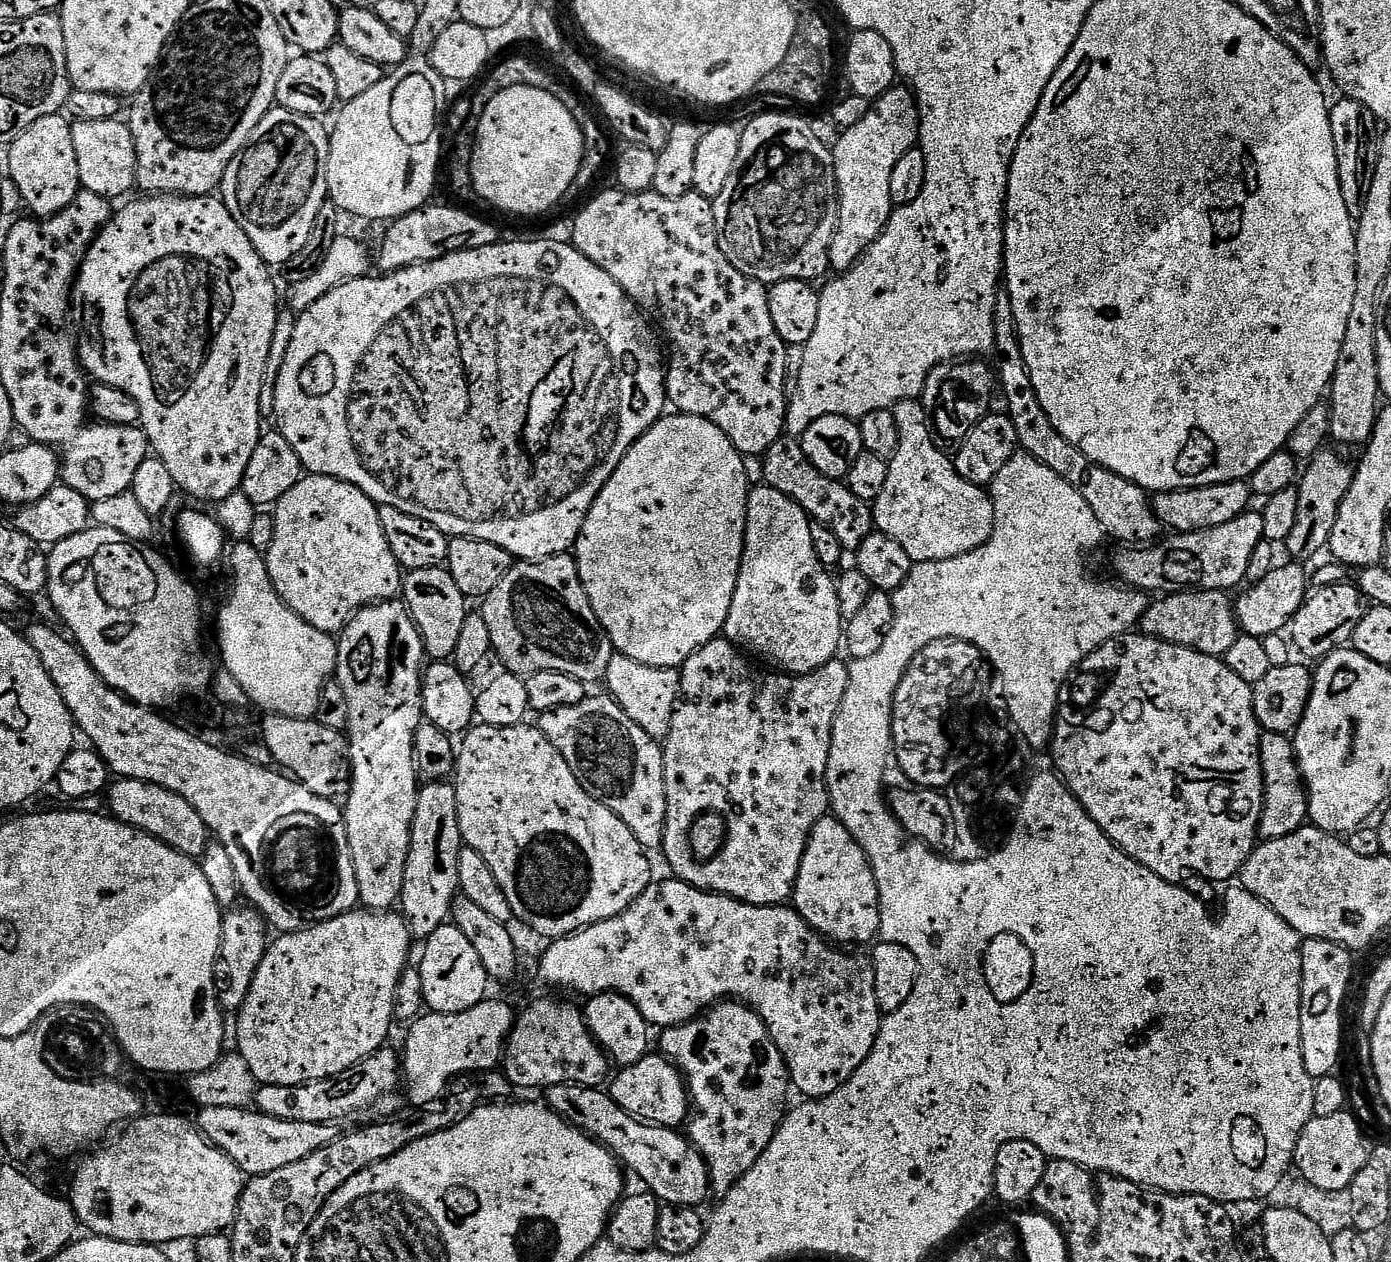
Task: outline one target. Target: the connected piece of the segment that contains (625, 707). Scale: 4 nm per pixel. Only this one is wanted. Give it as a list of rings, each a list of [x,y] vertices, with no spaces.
[[[619,654],[613,655],[606,677],[607,691],[620,709],[629,716],[646,734],[658,741],[667,737],[672,716],[675,714],[680,694],[680,668],[651,668],[634,662]]]

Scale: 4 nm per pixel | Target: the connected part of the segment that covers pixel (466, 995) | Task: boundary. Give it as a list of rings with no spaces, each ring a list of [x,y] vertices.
[[[446,922],[434,930],[423,941],[424,957],[420,960],[420,988],[424,991],[424,1000],[432,1012],[458,1014],[468,1012],[474,1006],[485,1003],[490,987],[486,966],[474,950],[474,942],[462,934],[462,930],[451,922]]]

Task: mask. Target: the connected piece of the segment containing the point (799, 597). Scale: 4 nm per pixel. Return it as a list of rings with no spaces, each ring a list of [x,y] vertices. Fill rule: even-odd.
[[[767,486],[753,487],[748,493],[744,553],[740,559],[740,573],[730,602],[730,614],[726,614],[723,639],[731,644],[753,648],[760,656],[776,660],[775,667],[781,673],[805,676],[837,659],[842,648],[842,629],[846,620],[840,611],[840,594],[837,581],[824,569],[816,553],[816,540],[812,537],[813,521],[786,494]]]

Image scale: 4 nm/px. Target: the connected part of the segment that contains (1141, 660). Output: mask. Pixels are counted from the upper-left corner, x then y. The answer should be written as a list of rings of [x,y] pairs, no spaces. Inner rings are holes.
[[[1134,634],[1117,636],[1116,639],[1102,645],[1097,652],[1090,653],[1081,664],[1076,665],[1076,671],[1068,675],[1068,683],[1060,687],[1060,694],[1066,694],[1068,698],[1066,702],[1074,704],[1072,708],[1084,706],[1084,712],[1078,716],[1078,720],[1084,724],[1096,726],[1096,718],[1100,720],[1102,706],[1102,732],[1088,732],[1084,728],[1080,736],[1088,736],[1088,740],[1072,740],[1074,744],[1068,748],[1068,756],[1074,766],[1078,756],[1078,772],[1074,776],[1072,772],[1068,772],[1062,779],[1109,839],[1130,858],[1158,874],[1158,878],[1171,884],[1183,885],[1184,872],[1189,872],[1192,876],[1201,876],[1204,880],[1228,880],[1231,876],[1232,879],[1239,877],[1241,868],[1258,845],[1259,820],[1264,804],[1263,770],[1259,754],[1262,729],[1254,710],[1253,685],[1243,681],[1221,657],[1200,653],[1196,649],[1171,644],[1170,641],[1145,634],[1132,635]]]

